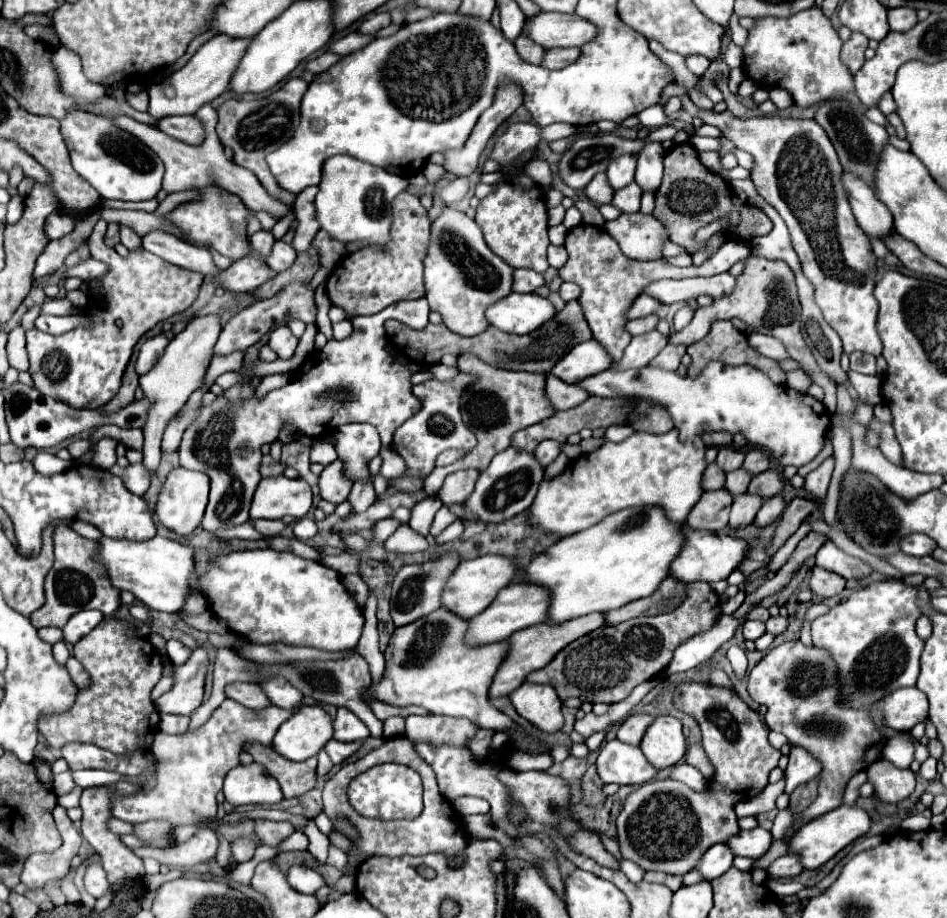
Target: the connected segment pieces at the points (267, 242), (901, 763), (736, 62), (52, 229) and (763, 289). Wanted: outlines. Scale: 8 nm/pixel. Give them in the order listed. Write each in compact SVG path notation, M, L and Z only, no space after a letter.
M259 230L259 232L255 232L251 238L249 238L251 242L253 242L253 246L257 248L257 250L261 250L261 254L269 254L269 250L271 250L271 246L273 246L273 242L275 242L275 238L273 238L273 234L269 232L269 230Z
M891 738L885 746L883 758L887 758L889 762L893 762L899 768L909 768L913 762L913 744L907 738Z
M732 41L728 43L723 61L730 69L741 67L743 64L743 50Z
M53 212L47 220L45 220L45 234L49 240L57 240L65 234L69 234L75 226L75 220L69 212Z
M749 256L745 260L745 270L741 276L737 276L737 290L725 298L715 300L711 306L699 308L691 320L691 324L669 336L669 344L683 344L683 346L691 346L695 342L699 342L701 338L705 338L709 334L709 326L713 320L731 320L731 318L739 318L743 320L747 326L751 326L755 332L759 334L769 334L777 340L781 340L789 352L789 358L797 360L801 364L801 368L809 374L813 384L819 384L825 390L825 408L829 414L835 414L835 400L837 400L837 386L835 382L831 382L821 368L817 366L811 350L807 348L799 324L801 324L801 304L797 298L797 288L795 288L795 276L791 272L791 268L783 262L783 260L767 260L761 256Z

